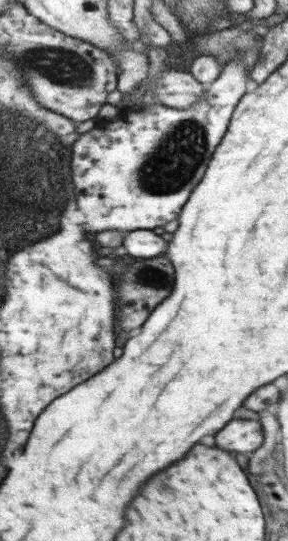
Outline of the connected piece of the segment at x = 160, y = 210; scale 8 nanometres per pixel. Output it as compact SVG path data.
M237 58L227 67L223 67L219 77L211 84L206 85L207 90L202 93L202 99L198 99L189 109L175 109L172 106L163 105L161 103L154 102L153 104L143 107L143 111L139 113L129 113L129 115L123 115L121 119L115 119L115 149L113 149L113 119L111 123L109 120L99 121L97 126L91 129L89 132L83 133L77 138L77 145L73 145L73 161L72 161L72 176L73 181L77 181L77 207L79 211L83 211L83 215L87 217L87 223L89 223L89 231L109 231L109 230L121 230L122 232L135 231L136 229L150 229L153 230L156 227L162 227L167 223L177 220L180 213L184 209L184 205L188 203L189 196L195 191L197 185L204 178L206 168L209 161L213 156L215 148L221 143L225 132L227 131L232 113L238 104L238 101L243 99L246 95L245 89L247 89L247 79L249 77L249 69L245 65L245 62L241 58Z

